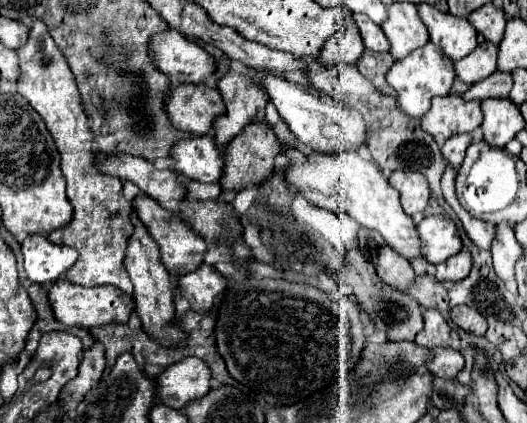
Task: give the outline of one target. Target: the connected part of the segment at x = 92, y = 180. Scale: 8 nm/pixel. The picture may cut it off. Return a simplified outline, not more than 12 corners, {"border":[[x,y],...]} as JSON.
{"border":[[36,16],[16,54],[18,94],[62,156],[76,248],[66,280],[132,294],[134,232],[120,178],[94,166],[66,58]]}

